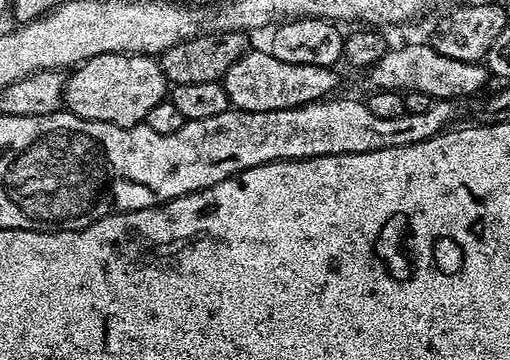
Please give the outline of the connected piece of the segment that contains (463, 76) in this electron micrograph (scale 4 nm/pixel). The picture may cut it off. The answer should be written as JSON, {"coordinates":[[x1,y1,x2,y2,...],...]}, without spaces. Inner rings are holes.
{"coordinates":[[430,44,424,46,400,46,389,48,378,61,367,71,366,77,378,90,417,90,425,94,428,100,461,100,472,98,487,82,490,75,484,62,467,62,466,60,450,60,450,56,442,56]]}

